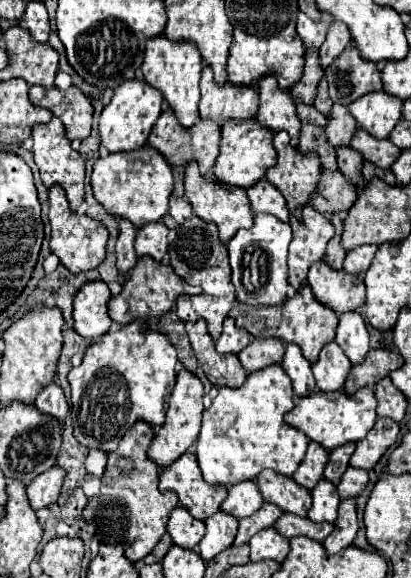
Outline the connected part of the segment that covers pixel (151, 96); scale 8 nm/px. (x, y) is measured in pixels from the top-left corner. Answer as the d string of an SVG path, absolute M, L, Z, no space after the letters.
M134 79L134 81L122 81L122 85L118 85L118 89L114 89L114 97L110 99L110 103L104 107L104 111L100 113L100 139L102 145L114 153L114 151L134 151L138 147L142 147L158 119L158 115L162 113L162 93L158 93L158 89L150 89L150 85L146 85L146 81L142 79Z

